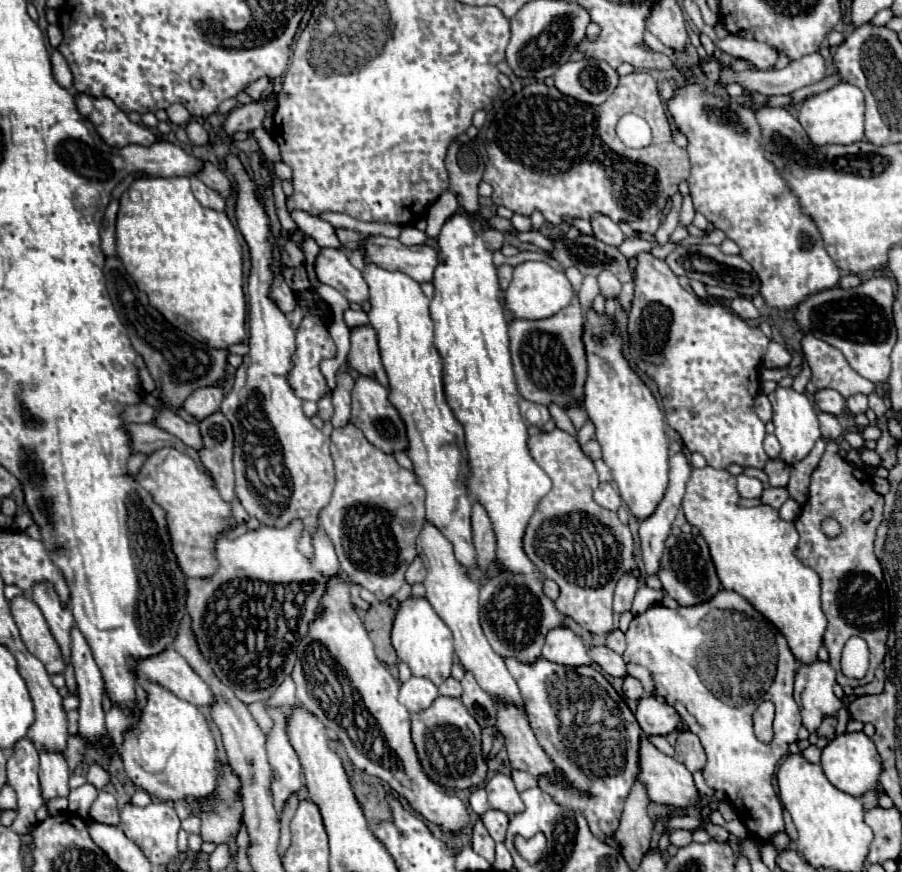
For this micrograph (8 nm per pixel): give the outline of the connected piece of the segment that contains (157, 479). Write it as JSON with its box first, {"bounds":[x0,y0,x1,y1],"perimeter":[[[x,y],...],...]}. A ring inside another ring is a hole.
{"bounds":[136,448,232,578],"perimeter":[[[174,448],[156,450],[144,462],[136,478],[152,494],[152,498],[164,510],[168,510],[166,520],[172,536],[172,550],[182,572],[188,578],[212,576],[218,570],[218,560],[214,552],[216,540],[222,532],[228,530],[232,518],[232,504],[220,496],[218,486],[212,482],[212,478],[204,470],[200,470],[190,456]]]}

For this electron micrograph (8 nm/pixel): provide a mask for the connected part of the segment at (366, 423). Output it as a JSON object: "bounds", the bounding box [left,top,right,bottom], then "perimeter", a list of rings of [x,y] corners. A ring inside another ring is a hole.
{"bounds":[352,376,406,454],"perimeter":[[[358,376],[352,388],[352,424],[356,424],[370,444],[392,454],[392,450],[406,450],[406,428],[398,410],[388,402],[388,388],[370,376]]]}

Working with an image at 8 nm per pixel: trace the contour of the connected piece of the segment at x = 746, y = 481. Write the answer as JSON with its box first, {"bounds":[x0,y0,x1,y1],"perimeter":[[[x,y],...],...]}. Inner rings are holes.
{"bounds":[738,474,762,498],"perimeter":[[[746,474],[738,476],[738,492],[742,498],[756,498],[762,494],[762,482],[758,478],[750,478]]]}

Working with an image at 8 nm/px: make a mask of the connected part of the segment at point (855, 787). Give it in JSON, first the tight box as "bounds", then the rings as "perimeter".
{"bounds":[822,732,882,796],"perimeter":[[[844,732],[828,742],[828,746],[822,750],[822,770],[826,778],[842,792],[860,796],[866,790],[876,788],[878,776],[882,772],[880,766],[880,754],[874,746],[874,742],[864,732]]]}

